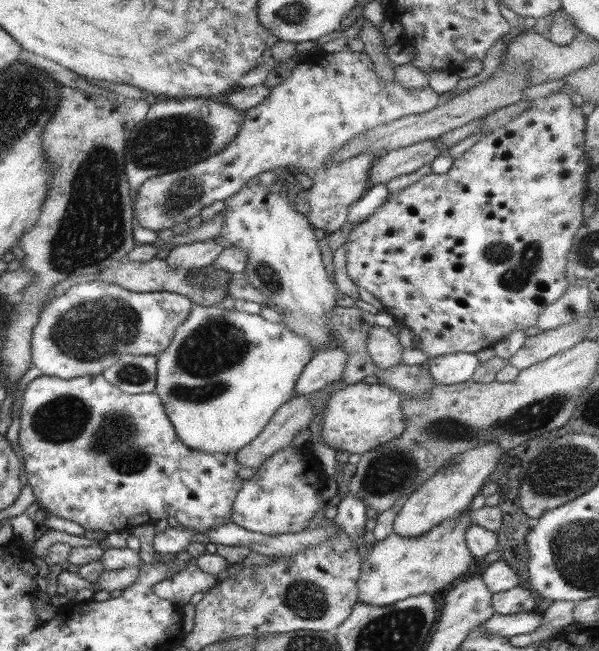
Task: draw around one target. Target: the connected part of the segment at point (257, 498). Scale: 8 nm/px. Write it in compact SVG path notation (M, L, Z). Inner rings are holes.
M290 444L269 456L258 468L256 474L241 484L233 500L231 521L238 526L270 536L302 532L310 520L322 510L326 501L322 497L329 478L314 462L300 459L298 448Z

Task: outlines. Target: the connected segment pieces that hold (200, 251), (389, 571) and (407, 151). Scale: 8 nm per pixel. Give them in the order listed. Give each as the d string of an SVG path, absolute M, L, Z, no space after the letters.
M216 240L181 244L174 247L165 260L173 269L202 268L212 265L226 246Z
M466 510L443 520L420 536L403 537L393 532L388 538L377 541L361 567L357 602L389 606L406 598L435 594L454 580L458 581L475 561L466 540L471 525L471 512Z
M436 139L427 140L412 144L412 146L408 146L407 148L383 153L382 156L377 157L376 161L373 162L373 166L369 171L369 181L373 185L386 184L392 178L396 178L396 176L416 172L424 165L431 164L436 157L441 156L438 144L439 142Z

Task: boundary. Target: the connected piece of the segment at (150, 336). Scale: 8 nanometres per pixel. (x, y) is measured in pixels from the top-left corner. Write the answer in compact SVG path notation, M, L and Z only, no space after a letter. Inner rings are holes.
M98 280L75 284L40 311L32 333L32 364L44 376L70 380L102 375L122 354L158 356L194 305L173 292L130 292Z

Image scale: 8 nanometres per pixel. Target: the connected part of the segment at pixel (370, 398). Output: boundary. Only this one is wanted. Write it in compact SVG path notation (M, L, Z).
M383 383L346 384L333 392L323 410L321 420L323 439L334 450L363 455L387 442L399 438L407 422L402 410L402 396Z

